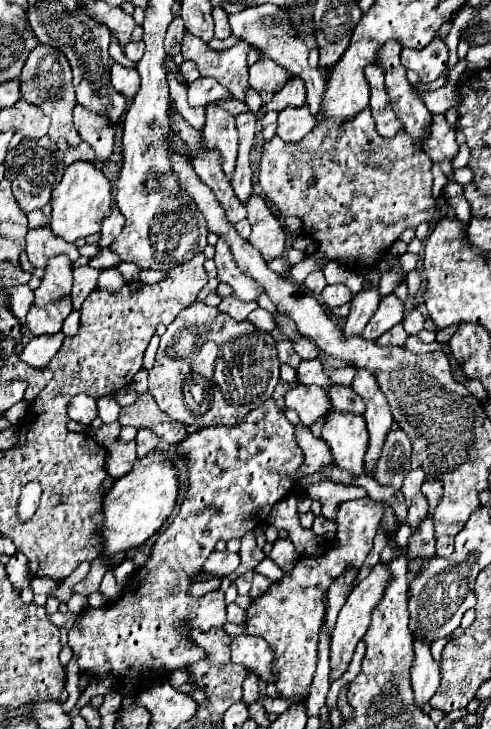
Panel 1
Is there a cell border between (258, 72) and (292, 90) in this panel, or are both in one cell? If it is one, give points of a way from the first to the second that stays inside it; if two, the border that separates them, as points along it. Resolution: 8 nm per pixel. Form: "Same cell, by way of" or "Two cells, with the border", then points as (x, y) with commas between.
Two cells, with the border (271, 95), (279, 91), (288, 80), (291, 80), (292, 76)

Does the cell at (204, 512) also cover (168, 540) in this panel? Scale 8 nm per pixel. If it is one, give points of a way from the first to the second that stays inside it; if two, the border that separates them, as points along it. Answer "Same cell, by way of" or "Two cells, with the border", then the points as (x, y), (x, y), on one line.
Same cell, by way of (168, 537)

